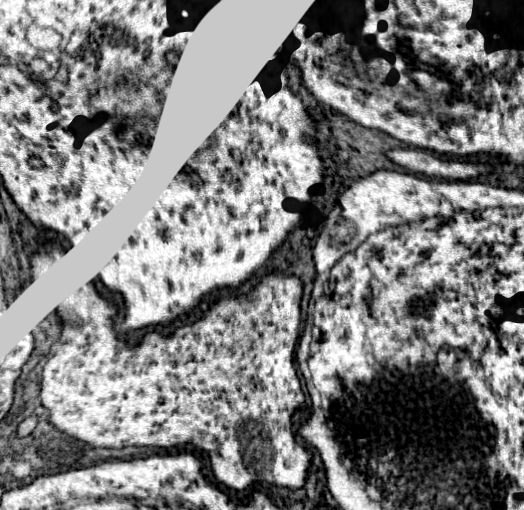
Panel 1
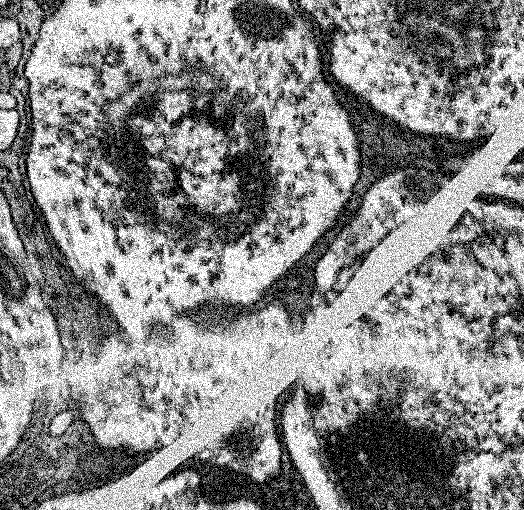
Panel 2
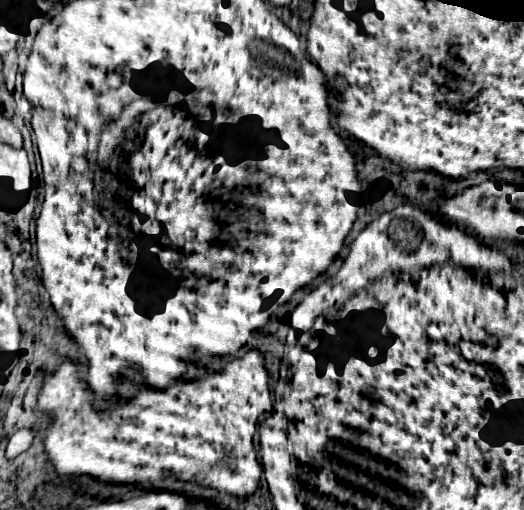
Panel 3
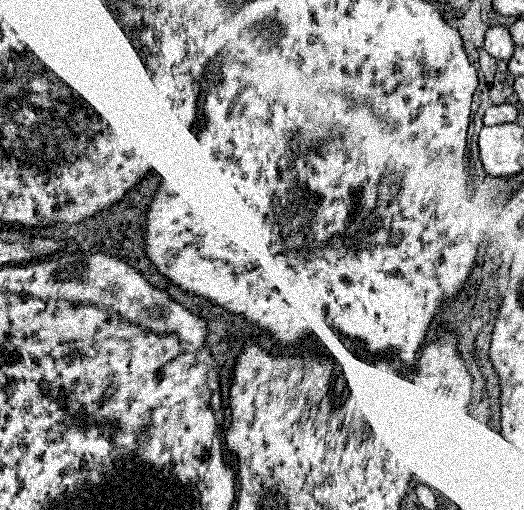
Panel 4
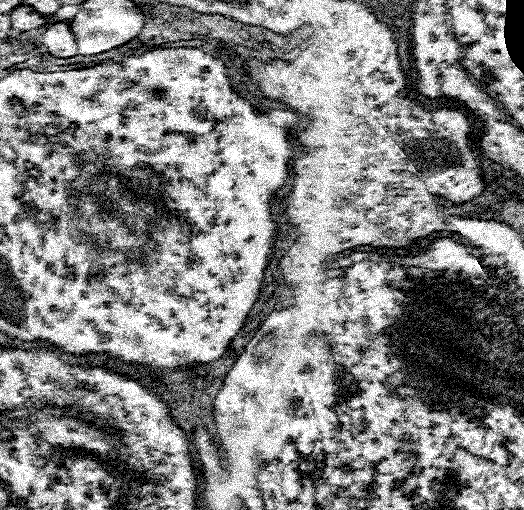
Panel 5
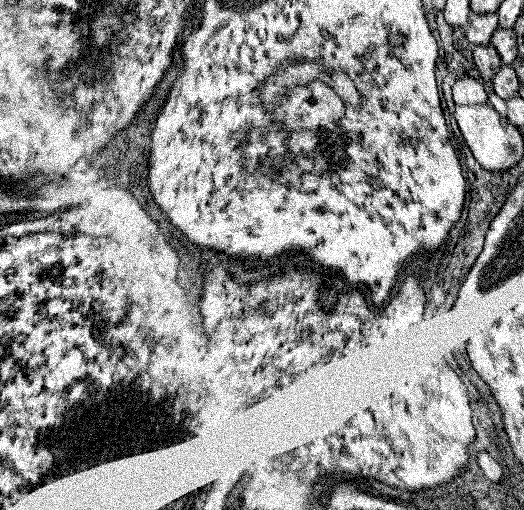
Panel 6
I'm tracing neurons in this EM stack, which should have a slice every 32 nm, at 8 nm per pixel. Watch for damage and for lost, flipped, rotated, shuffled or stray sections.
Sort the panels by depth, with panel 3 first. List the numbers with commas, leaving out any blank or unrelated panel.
3, 2, 4, 6, 5, 1

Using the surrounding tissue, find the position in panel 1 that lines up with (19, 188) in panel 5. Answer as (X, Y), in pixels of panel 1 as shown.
(87, 31)

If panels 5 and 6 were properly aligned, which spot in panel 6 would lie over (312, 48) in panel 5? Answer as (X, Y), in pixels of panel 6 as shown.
(469, 389)

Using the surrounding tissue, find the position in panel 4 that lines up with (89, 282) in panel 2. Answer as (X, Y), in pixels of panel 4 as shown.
(449, 298)

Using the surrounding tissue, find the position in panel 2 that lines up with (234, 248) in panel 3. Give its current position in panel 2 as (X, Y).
(262, 208)

